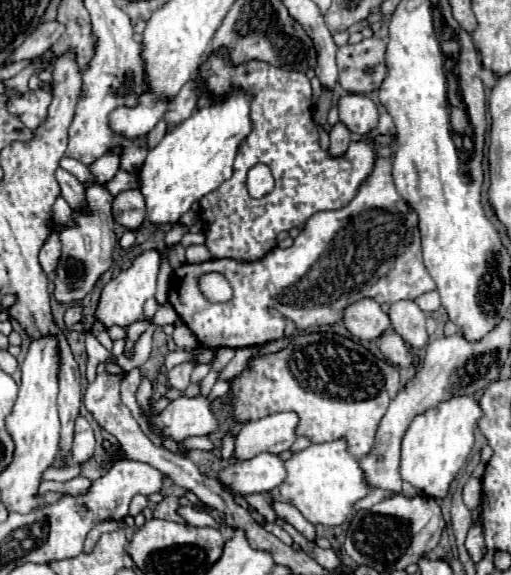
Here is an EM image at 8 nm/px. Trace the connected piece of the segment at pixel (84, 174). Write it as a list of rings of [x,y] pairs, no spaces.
[[[63,158],[59,166],[61,166],[61,168],[65,168],[67,172],[71,172],[71,174],[73,174],[81,184],[85,184],[87,188],[97,184],[97,180],[95,180],[95,176],[93,176],[91,168],[89,168],[89,166],[85,166],[85,164],[81,164],[81,162],[77,162],[77,160],[73,160],[73,158]]]

